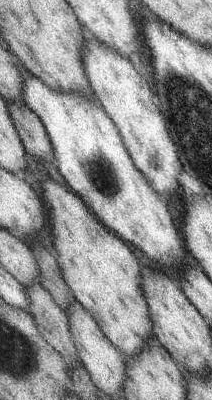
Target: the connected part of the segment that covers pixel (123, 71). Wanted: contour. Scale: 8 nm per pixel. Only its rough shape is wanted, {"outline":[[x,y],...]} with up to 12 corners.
{"outline":[[94,39],[82,64],[151,187],[179,189],[179,157],[137,64]]}

